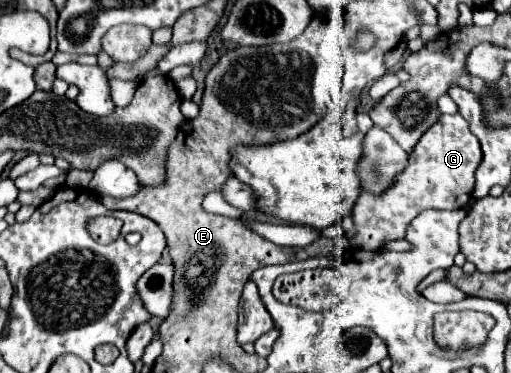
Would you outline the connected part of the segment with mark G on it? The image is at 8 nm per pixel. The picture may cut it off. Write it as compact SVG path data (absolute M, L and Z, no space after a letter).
M460 113L440 115L440 119L422 135L414 151L410 153L408 167L398 175L394 187L374 197L366 191L360 193L352 219L356 235L350 239L354 249L376 251L384 241L402 239L408 223L424 209L462 209L472 201L474 171L482 159L480 143L470 135L466 119Z

